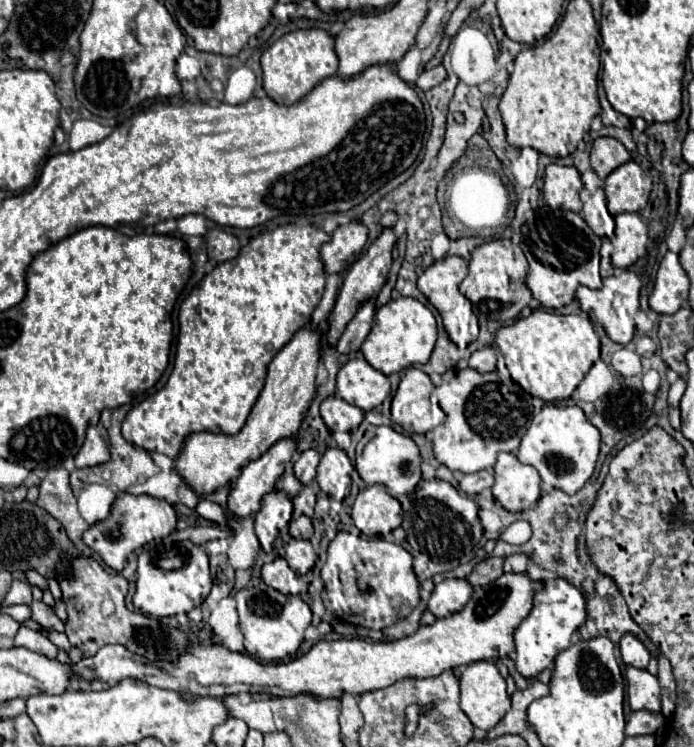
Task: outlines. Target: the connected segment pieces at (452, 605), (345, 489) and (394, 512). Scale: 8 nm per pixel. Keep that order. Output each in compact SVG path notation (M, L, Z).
M444 579L438 583L428 599L428 611L432 611L438 619L448 617L460 609L472 599L472 585L468 585L466 579Z
M334 447L334 449L328 449L322 455L316 481L318 481L318 485L324 493L342 501L350 493L350 483L352 483L350 473L352 473L352 469L354 467L352 467L348 455L342 449Z
M370 485L356 497L352 505L352 521L364 535L390 537L392 529L402 523L402 507L388 495L384 485Z

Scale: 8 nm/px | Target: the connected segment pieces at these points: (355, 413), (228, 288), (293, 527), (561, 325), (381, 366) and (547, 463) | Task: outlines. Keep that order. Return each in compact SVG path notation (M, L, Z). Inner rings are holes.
M332 395L328 399L322 401L320 405L320 415L324 419L324 423L328 425L328 429L332 433L336 431L352 431L358 429L358 425L364 419L364 411L356 405L346 403L342 397Z
M288 223L252 239L242 247L236 259L224 261L208 273L180 305L178 347L168 383L138 407L130 409L122 423L124 439L146 451L156 451L176 459L186 437L192 433L238 433L264 387L268 363L292 339L292 335L310 321L312 311L320 303L326 279L324 265L320 261L320 247L328 239L330 235L318 227L296 227Z
M302 515L302 517L298 517L298 519L294 519L294 521L290 523L290 535L292 535L292 537L310 539L312 533L314 533L312 521L310 521L310 517L306 517L306 515Z
M577 300L569 305L563 313L545 308L533 310L528 317L496 331L496 347L502 351L512 379L526 393L544 401L568 399L594 361L601 358L602 341L596 335L596 325L599 324L593 323L579 308Z
M398 297L376 311L374 325L360 349L374 369L390 375L412 365L424 365L430 359L436 337L438 327L432 311L414 297Z
M548 403L532 419L532 425L528 427L526 435L522 437L518 459L522 463L532 465L540 473L540 479L544 483L552 485L554 489L562 489L568 495L574 495L592 477L596 461L598 461L598 451L600 451L600 431L586 419L586 415L584 415L584 411L580 407L576 407L576 405L554 405L554 403Z

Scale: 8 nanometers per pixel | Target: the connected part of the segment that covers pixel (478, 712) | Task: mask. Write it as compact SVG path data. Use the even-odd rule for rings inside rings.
M492 661L470 663L460 677L460 707L476 729L488 731L508 713L506 681Z

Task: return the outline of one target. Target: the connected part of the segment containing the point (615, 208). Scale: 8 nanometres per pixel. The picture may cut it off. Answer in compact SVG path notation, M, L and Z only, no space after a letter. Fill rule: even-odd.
M626 161L624 165L616 167L604 181L608 211L612 215L618 215L644 209L650 197L650 189L650 177L646 177L634 161Z

